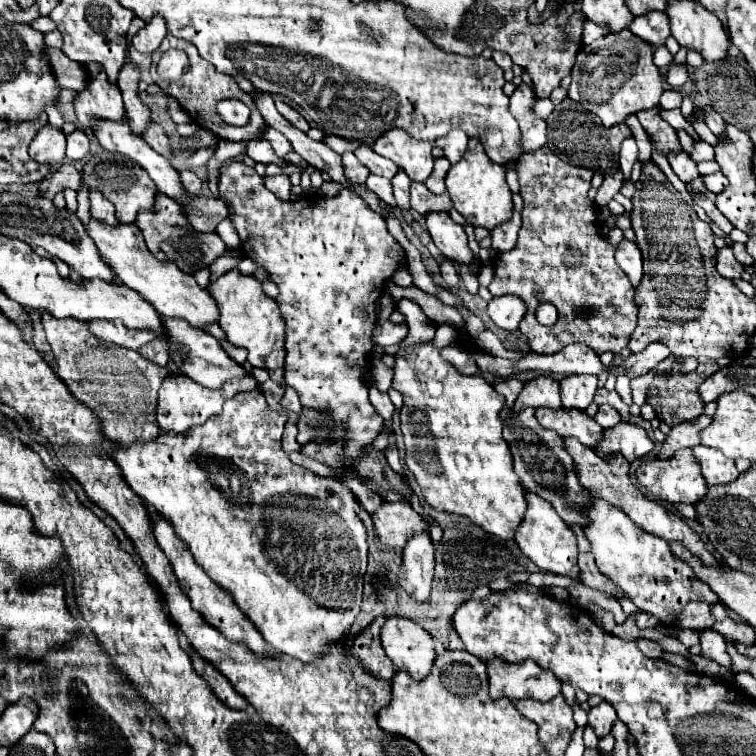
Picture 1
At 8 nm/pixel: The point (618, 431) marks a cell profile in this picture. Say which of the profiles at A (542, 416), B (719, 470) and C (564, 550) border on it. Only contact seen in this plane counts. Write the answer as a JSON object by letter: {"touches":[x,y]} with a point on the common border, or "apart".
{"A":{"touches":[600,438]},"B":"apart","C":"apart"}

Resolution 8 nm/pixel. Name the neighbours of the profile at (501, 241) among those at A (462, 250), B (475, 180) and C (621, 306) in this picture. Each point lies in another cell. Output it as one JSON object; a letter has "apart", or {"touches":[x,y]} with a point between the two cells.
{"A":"apart","B":{"touches":[504,221]},"C":{"touches":[506,250]}}

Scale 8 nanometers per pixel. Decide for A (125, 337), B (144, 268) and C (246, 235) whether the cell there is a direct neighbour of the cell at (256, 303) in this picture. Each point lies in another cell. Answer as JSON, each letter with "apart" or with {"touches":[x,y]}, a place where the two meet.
{"A":"apart","B":{"touches":[215,301]},"C":{"touches":[284,337]}}

